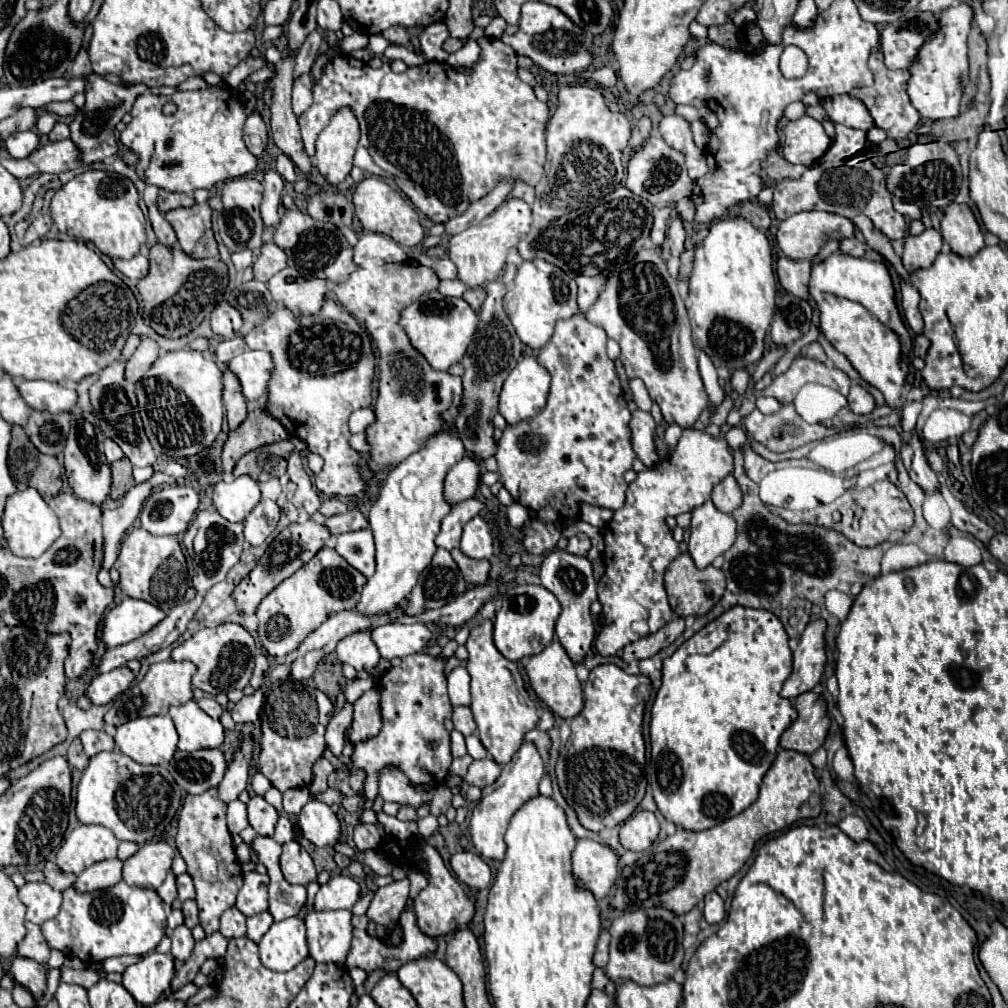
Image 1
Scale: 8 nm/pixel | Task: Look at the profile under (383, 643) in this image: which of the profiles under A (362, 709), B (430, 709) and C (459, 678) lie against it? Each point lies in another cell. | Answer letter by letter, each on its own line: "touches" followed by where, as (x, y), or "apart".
A: apart
B: touches (411, 654)
C: apart

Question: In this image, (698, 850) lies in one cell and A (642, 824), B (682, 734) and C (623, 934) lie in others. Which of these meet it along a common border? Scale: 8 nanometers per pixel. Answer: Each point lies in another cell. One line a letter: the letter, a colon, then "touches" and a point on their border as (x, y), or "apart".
A: touches (650, 846)
B: touches (740, 811)
C: touches (670, 911)

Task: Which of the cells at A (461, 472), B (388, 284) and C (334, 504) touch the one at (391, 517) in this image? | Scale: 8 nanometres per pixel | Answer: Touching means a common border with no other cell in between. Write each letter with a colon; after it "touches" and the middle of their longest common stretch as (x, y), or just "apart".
A: touches (443, 482)
B: touches (422, 447)
C: apart

